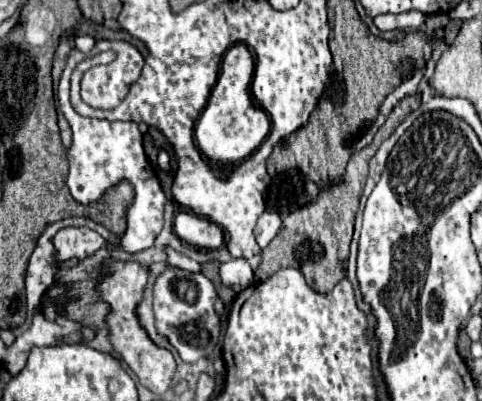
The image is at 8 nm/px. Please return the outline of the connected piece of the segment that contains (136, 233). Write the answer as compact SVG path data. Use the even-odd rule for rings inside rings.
M72 48L66 68L62 72L60 84L58 84L58 106L64 114L64 118L70 124L72 130L72 144L68 148L68 164L70 164L70 174L68 174L68 188L70 194L76 202L80 204L90 204L98 202L104 192L122 180L128 180L134 188L134 200L126 210L128 218L128 230L120 238L120 246L128 254L136 254L140 250L146 250L154 244L156 236L162 230L164 224L164 204L166 196L160 188L158 176L152 168L152 164L146 158L144 146L142 146L142 134L138 130L136 122L110 122L110 120L96 120L96 118L84 118L80 116L72 104L70 104L70 74L76 68L78 62L94 56L96 52L90 50L90 54L80 52L78 48Z

